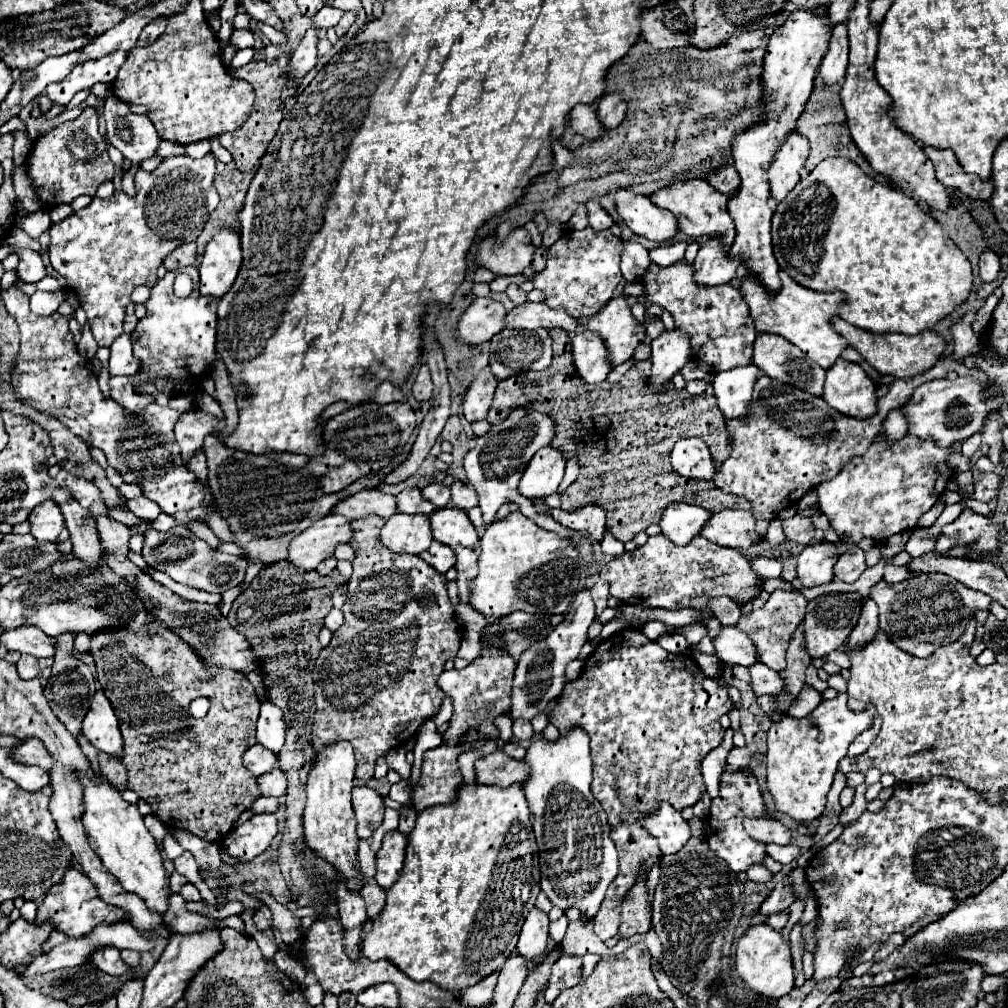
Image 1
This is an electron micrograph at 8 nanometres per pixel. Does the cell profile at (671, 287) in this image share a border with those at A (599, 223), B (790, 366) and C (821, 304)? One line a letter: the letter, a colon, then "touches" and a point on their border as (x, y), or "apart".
A: apart
B: touches (752, 347)
C: touches (748, 310)

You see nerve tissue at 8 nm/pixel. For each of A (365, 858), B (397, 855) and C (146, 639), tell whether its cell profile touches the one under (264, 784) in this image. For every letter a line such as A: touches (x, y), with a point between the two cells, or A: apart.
A: apart
B: apart
C: touches (257, 786)

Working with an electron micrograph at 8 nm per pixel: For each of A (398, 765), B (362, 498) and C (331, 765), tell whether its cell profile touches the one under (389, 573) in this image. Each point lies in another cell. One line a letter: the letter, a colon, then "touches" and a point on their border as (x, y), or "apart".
A: touches (394, 747)
B: touches (367, 516)
C: touches (353, 751)

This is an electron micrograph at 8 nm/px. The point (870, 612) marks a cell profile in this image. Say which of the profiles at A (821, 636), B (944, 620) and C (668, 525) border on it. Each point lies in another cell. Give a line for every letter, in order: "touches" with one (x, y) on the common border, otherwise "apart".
A: touches (857, 619)
B: touches (877, 610)
C: apart

